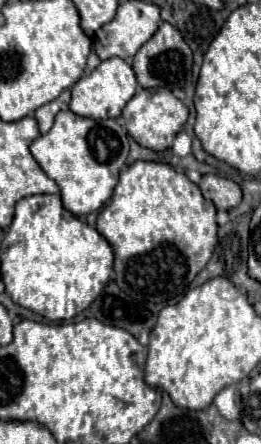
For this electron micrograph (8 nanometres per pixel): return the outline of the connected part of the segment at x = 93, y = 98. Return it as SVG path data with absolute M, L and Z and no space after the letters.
M114 56L114 58L100 62L98 68L92 74L80 78L72 86L70 110L78 116L94 118L94 120L118 118L120 112L122 112L122 106L126 106L126 102L136 94L136 88L138 88L138 82L136 82L136 74L134 74L132 66L126 64L122 58Z

